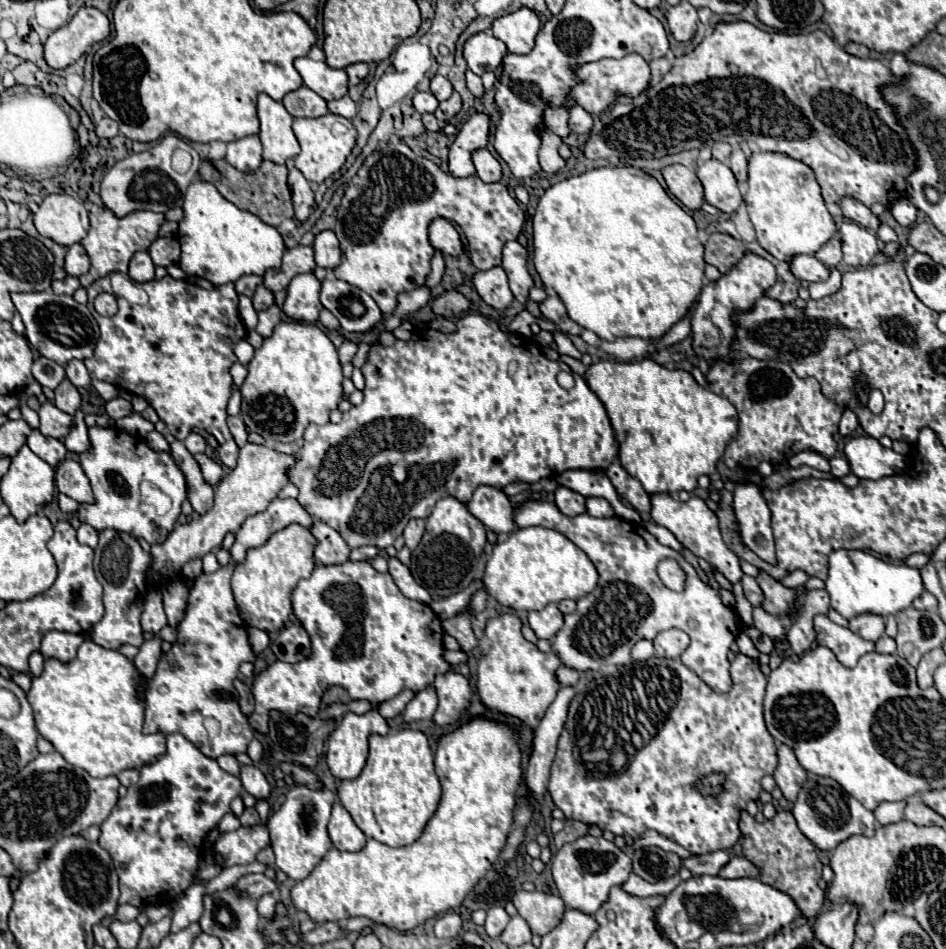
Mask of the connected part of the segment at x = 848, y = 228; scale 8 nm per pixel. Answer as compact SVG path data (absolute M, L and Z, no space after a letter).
M852 221L840 227L840 239L844 241L844 263L850 267L866 267L878 253L876 235Z

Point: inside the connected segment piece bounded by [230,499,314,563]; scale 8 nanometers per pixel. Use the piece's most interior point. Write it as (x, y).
(256, 530)

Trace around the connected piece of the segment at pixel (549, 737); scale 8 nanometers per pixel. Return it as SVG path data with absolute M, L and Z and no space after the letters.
M560 687L554 703L548 707L546 715L542 717L538 729L534 731L534 753L530 755L528 767L526 767L526 787L528 797L542 797L548 785L550 767L556 753L558 737L564 729L568 705L574 697L574 687Z

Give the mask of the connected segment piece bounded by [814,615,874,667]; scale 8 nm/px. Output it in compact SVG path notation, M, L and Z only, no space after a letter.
M826 615L814 617L814 629L818 645L828 647L838 657L838 661L848 667L854 667L862 655L874 651L872 641L864 641L860 635L852 633L850 629L832 623Z

